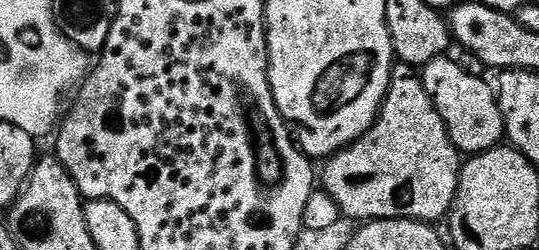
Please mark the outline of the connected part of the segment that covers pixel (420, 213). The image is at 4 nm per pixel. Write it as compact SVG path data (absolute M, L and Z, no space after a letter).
M397 62L376 122L361 139L323 164L322 187L334 197L341 216L359 221L418 219L436 225L452 210L461 166L461 152L450 141L417 68Z

